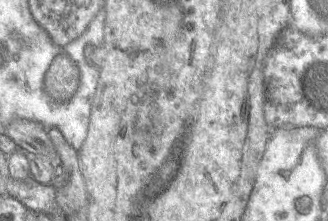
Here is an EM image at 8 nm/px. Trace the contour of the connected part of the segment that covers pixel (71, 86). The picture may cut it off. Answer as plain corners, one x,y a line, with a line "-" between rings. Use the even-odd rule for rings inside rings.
57,55
44,77
44,89
48,96
56,103
68,102
76,94
79,83
77,64
68,55

